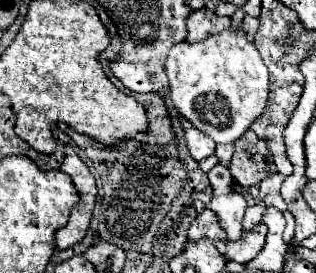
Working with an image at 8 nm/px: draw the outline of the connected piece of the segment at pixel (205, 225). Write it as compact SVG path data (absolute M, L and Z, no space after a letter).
M205 208L203 212L199 212L199 216L191 222L191 228L189 228L189 240L197 240L201 236L207 236L213 242L213 246L221 254L225 254L227 234L221 230L221 226L217 222L217 216L209 208Z

